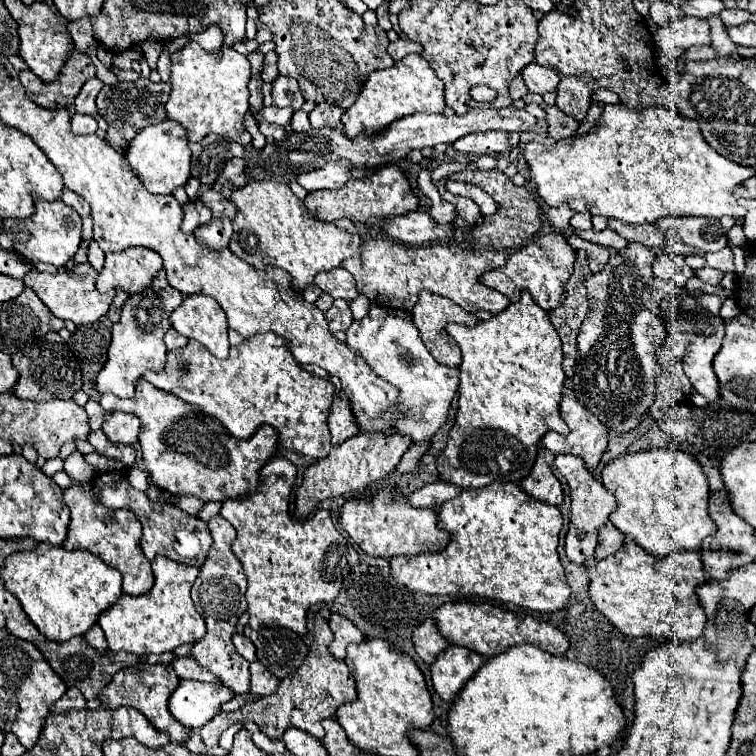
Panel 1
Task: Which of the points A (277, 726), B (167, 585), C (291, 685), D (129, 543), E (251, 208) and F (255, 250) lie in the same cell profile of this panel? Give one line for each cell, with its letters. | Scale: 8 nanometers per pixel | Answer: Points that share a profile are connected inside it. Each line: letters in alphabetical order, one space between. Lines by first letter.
A C
B
D
E F

